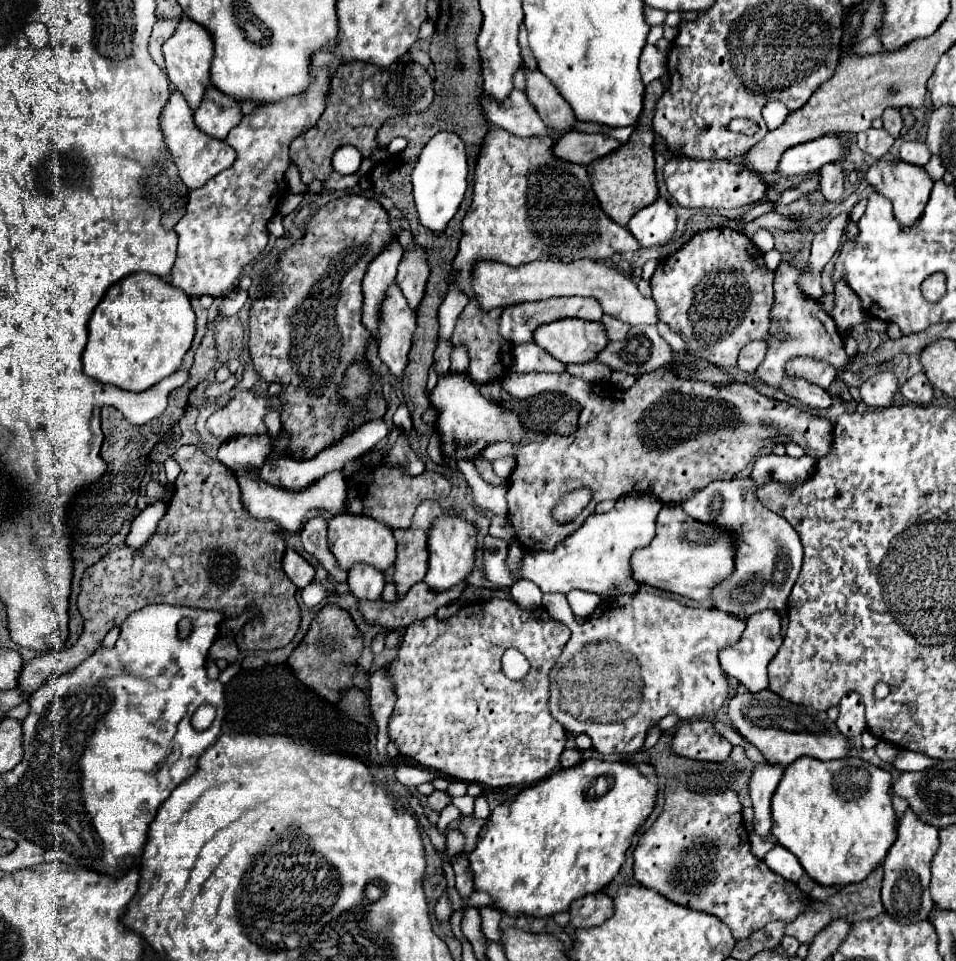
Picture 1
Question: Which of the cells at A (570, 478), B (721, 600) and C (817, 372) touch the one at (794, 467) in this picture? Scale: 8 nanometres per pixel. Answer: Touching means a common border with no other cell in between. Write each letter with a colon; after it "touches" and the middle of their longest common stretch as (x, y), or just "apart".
A: touches (811, 456)
B: touches (753, 479)
C: apart

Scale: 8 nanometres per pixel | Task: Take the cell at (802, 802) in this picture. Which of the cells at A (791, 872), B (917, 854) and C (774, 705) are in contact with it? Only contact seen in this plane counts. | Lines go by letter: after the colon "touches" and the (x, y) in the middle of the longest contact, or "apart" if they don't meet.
A: touches (794, 856)
B: touches (893, 842)
C: touches (817, 759)

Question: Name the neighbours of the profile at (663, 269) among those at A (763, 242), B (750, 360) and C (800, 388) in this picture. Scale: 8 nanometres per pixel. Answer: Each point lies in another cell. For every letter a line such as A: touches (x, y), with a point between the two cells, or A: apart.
A: touches (756, 246)
B: touches (744, 346)
C: touches (771, 306)

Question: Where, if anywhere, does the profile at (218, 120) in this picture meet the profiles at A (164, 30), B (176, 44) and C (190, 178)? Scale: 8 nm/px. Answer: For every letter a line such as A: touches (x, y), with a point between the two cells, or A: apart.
A: apart
B: touches (202, 97)
C: touches (202, 130)

